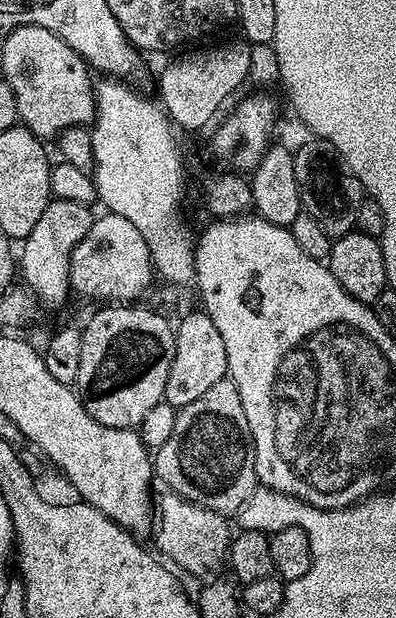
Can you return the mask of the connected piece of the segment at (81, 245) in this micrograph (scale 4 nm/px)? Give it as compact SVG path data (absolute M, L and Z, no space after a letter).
M104 213L104 216L102 216L101 219L100 216L93 218L90 233L86 233L86 237L82 237L82 241L78 241L78 245L72 251L72 260L70 261L70 277L68 278L71 290L75 292L75 294L77 291L78 294L85 295L85 297L88 299L104 299L100 301L107 301L112 305L128 305L133 301L139 300L136 298L138 298L139 295L142 294L143 291L151 285L152 279L154 280L152 254L150 253L150 249L146 245L146 241L142 237L142 233L138 229L134 229L134 225L130 221L126 221L126 217L122 217L121 215Z

